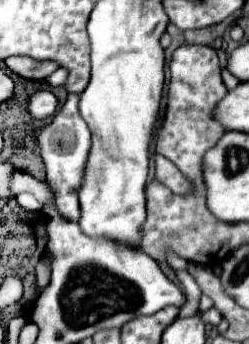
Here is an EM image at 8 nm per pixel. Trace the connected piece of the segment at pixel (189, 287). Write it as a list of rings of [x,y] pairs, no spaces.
[[[178,272],[178,280],[180,280],[180,284],[184,288],[184,296],[186,296],[186,304],[184,304],[184,308],[180,308],[180,316],[192,316],[200,302],[202,290],[188,272]]]

